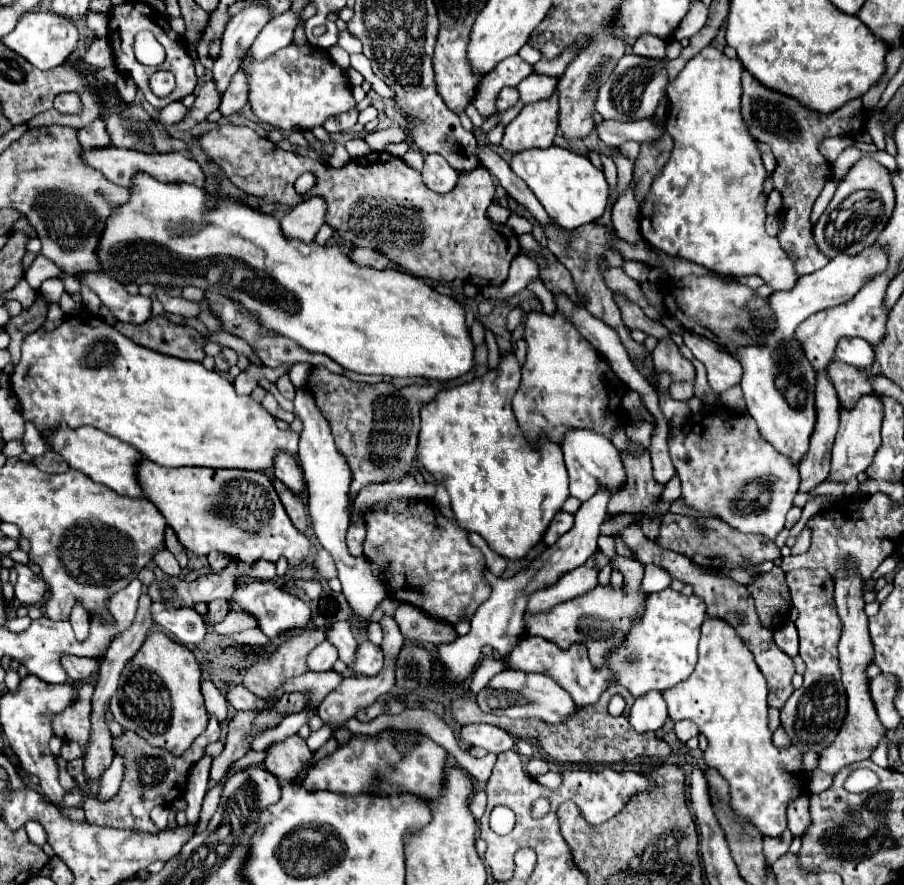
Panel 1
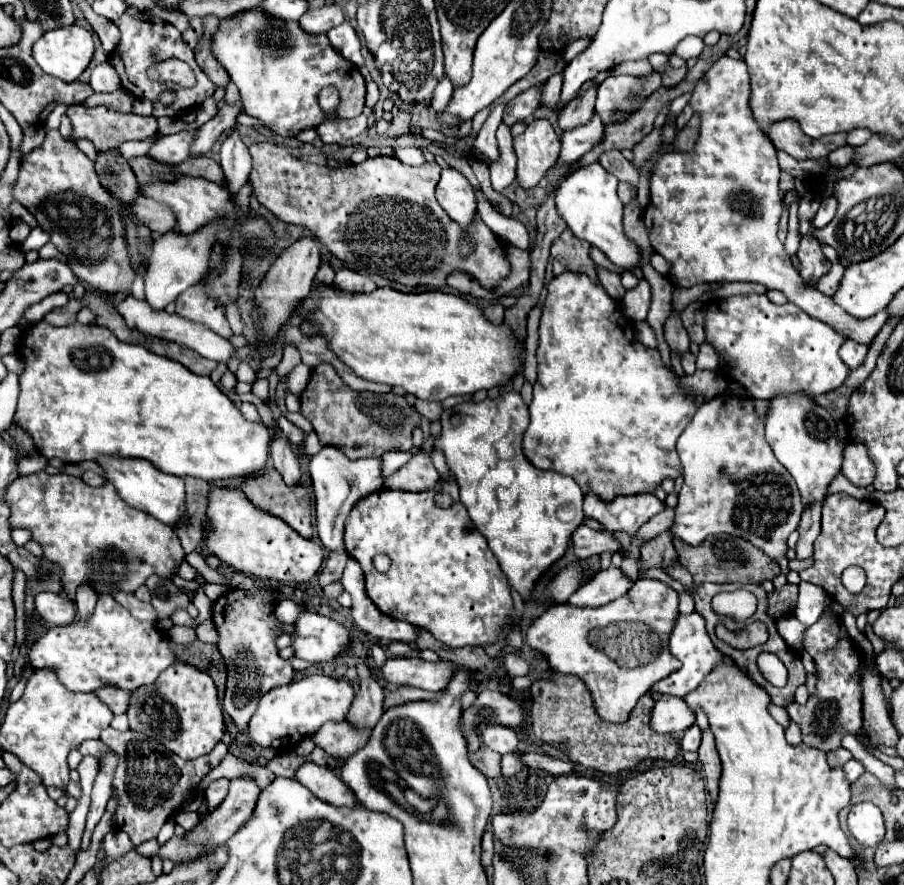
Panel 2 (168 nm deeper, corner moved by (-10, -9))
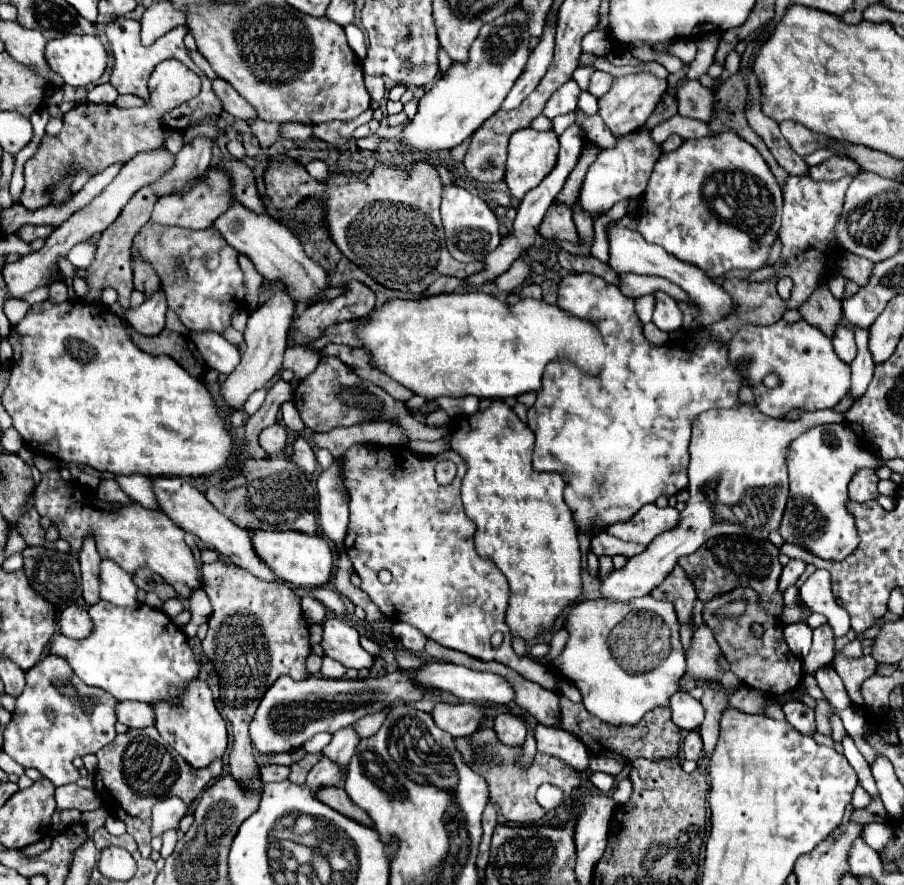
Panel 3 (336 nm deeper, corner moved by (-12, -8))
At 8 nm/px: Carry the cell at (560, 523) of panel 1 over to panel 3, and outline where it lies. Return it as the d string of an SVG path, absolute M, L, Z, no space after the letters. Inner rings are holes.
M605 532L601 534L595 534L591 538L591 552L595 552L597 556L615 556L615 554L623 554L625 558L631 558L631 556L637 556L645 550L643 544L637 544L637 542L625 542L625 540L619 540L615 536L609 536Z

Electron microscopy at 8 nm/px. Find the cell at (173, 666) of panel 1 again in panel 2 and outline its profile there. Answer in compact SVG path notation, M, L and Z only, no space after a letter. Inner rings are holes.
M177 661L163 671L157 683L133 691L127 717L133 731L159 741L185 761L211 753L225 735L225 719L217 701L213 679L199 669L185 665L183 661Z

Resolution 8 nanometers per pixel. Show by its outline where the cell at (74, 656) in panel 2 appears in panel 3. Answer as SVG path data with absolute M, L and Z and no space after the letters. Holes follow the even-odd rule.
M105 600L89 606L93 630L87 638L73 640L65 634L55 634L49 644L49 654L65 658L73 674L87 686L97 686L117 700L157 702L169 698L169 686L181 686L197 678L197 662L187 644L187 636L171 618L145 604L139 608L121 608Z

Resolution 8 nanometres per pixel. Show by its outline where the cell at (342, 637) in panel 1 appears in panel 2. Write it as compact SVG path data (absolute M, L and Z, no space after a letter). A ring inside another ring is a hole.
M357 665L359 671L359 693L347 713L351 727L369 727L373 729L377 719L383 715L383 687L373 679L371 671L365 665Z

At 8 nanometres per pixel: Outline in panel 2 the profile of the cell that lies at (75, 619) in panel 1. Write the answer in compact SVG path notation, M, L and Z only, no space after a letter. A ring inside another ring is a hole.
M85 583L85 585L81 585L81 587L77 589L75 607L77 607L81 619L85 619L85 617L89 617L89 615L93 613L95 603L97 603L97 597L99 597L99 595L95 593L95 589L93 589L89 583Z

